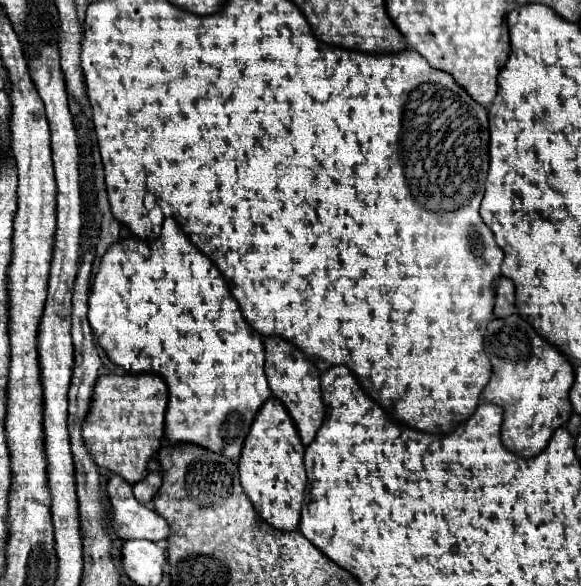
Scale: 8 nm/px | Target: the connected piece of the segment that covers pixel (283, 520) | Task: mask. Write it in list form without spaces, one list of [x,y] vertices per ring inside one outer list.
[[[269,398],[263,404],[263,408],[259,410],[257,418],[253,420],[251,432],[245,438],[245,446],[243,446],[243,452],[241,452],[241,458],[239,458],[239,472],[241,472],[243,492],[249,496],[255,510],[259,512],[259,516],[263,516],[265,522],[271,524],[273,528],[297,530],[297,526],[299,526],[303,494],[305,494],[305,484],[307,484],[303,454],[305,454],[305,446],[303,446],[299,434],[295,430],[295,424],[293,424],[291,416],[287,414],[287,410],[283,408],[283,404],[277,398]]]

